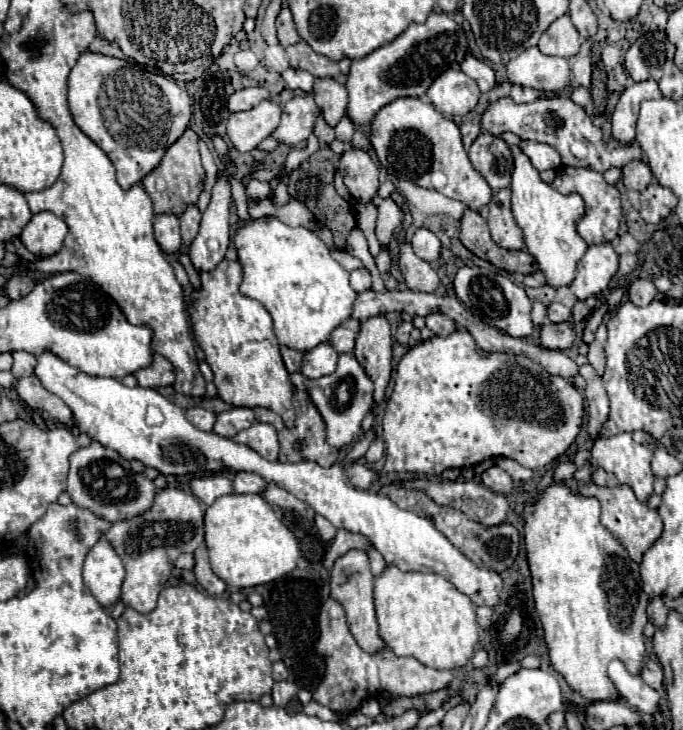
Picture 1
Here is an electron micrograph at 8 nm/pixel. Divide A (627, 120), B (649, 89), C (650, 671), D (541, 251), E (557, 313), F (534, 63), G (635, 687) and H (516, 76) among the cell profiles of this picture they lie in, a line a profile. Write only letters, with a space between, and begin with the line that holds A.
A B
C
D
E
F H
G

